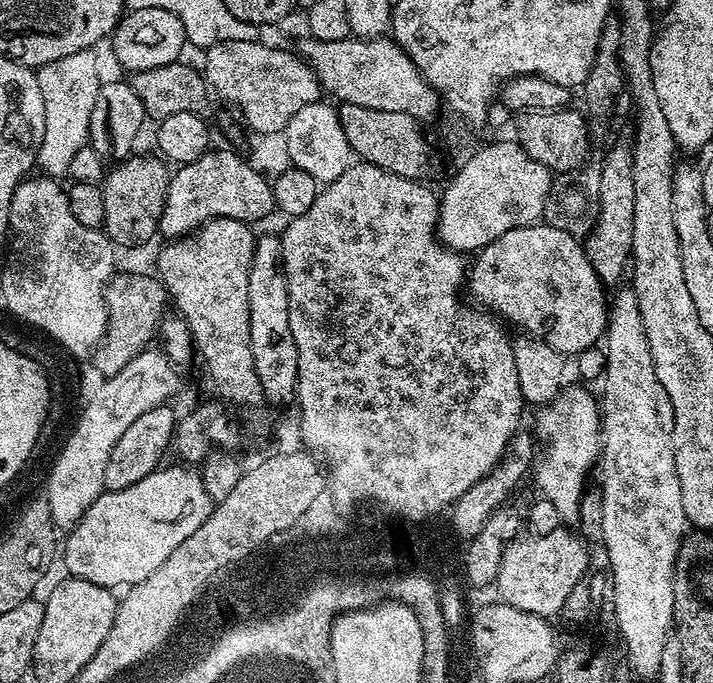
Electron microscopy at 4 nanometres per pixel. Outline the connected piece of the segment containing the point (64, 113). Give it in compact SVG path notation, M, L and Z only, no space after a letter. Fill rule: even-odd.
M91 48L78 50L78 54L51 60L35 69L38 86L42 89L42 102L46 106L46 134L36 155L36 163L39 171L49 178L67 177L74 154L88 144L90 114L102 83L96 54Z

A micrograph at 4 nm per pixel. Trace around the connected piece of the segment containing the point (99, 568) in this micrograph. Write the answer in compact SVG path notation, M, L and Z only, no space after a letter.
M161 466L155 472L146 474L142 482L126 486L126 490L101 492L100 497L90 506L90 510L86 510L86 514L82 514L79 522L67 533L68 541L65 544L63 541L62 554L64 550L67 575L113 590L120 590L149 578L190 534L206 522L214 507L213 500L203 485L201 473L188 466L179 467Z

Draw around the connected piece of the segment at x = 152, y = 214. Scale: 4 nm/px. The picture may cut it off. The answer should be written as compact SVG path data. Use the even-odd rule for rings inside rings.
M151 155L121 159L117 168L107 169L102 181L106 202L106 218L102 231L117 249L136 248L139 244L146 243L152 235L157 235L162 210L166 206L170 168L159 155Z

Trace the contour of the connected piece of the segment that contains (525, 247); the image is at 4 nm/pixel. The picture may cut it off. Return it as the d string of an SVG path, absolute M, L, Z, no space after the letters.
M543 222L527 224L506 230L502 238L490 242L475 253L473 260L476 261L473 264L471 261L466 272L466 292L469 297L473 296L471 299L481 309L503 318L509 325L512 323L514 327L520 328L516 330L521 333L546 342L568 358L601 343L608 329L610 296L604 293L606 285L598 278L594 266L590 266L584 245L577 237L566 234L566 230L554 230L554 226Z

